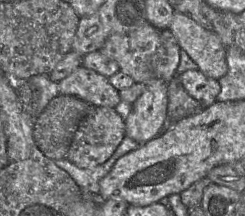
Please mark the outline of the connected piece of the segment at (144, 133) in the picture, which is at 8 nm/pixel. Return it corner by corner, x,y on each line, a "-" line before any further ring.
151,79
145,83
145,90
132,103
132,109
125,119
125,135
144,144
162,133
167,115
168,82

